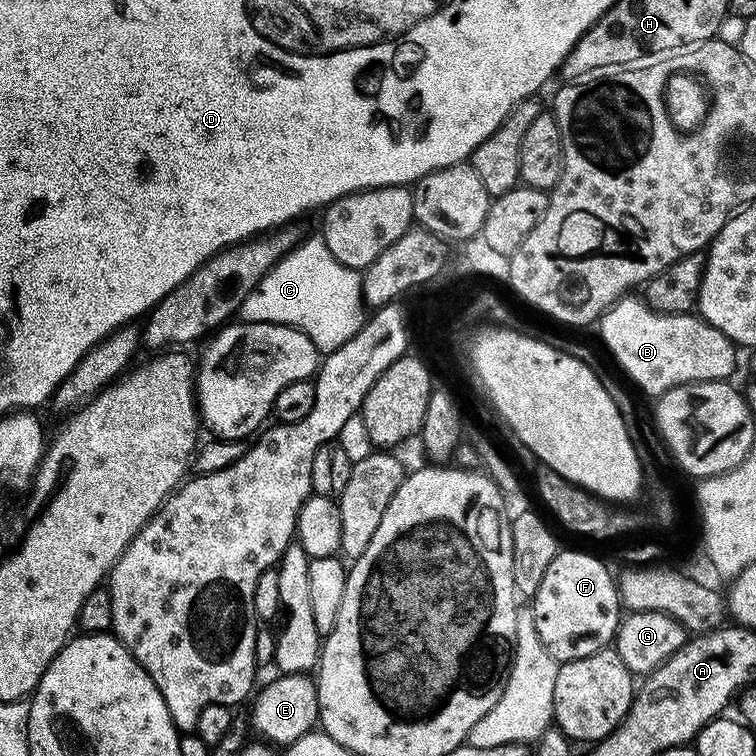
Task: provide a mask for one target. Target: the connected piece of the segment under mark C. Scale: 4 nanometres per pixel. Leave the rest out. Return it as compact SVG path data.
M322 236L301 241L262 277L240 304L239 319L248 324L290 325L307 334L322 354L349 341L366 319L362 278L334 259Z

